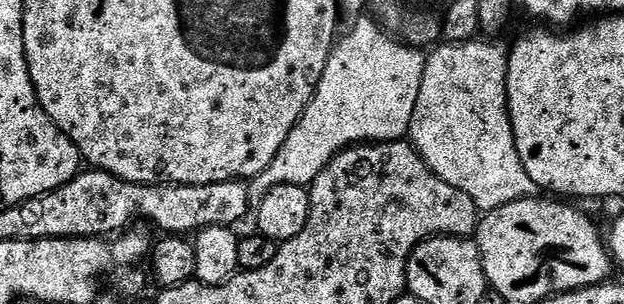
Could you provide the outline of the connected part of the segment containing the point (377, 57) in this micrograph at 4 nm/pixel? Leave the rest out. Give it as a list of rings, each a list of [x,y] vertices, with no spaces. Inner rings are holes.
[[[360,16],[348,30],[348,35],[341,37],[333,45],[332,54],[328,58],[326,68],[322,72],[322,80],[316,85],[314,96],[305,108],[303,116],[294,124],[286,144],[270,160],[270,164],[257,176],[248,182],[250,200],[258,204],[266,200],[266,192],[270,188],[278,188],[278,184],[294,184],[307,187],[334,160],[336,154],[357,144],[373,142],[399,142],[409,133],[411,118],[414,116],[418,92],[421,91],[426,54],[423,49],[406,46],[396,41],[387,30],[381,28],[371,17]]]

